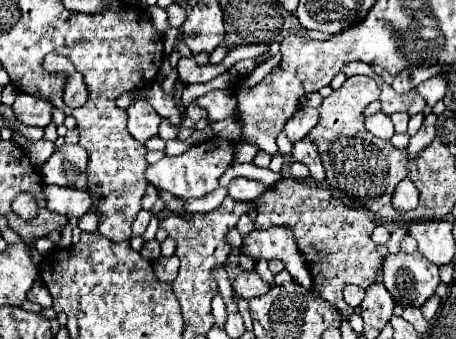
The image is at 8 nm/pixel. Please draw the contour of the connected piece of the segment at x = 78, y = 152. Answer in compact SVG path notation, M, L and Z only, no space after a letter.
M63 144L41 166L41 178L45 184L87 188L85 168L87 168L85 148L79 144Z

